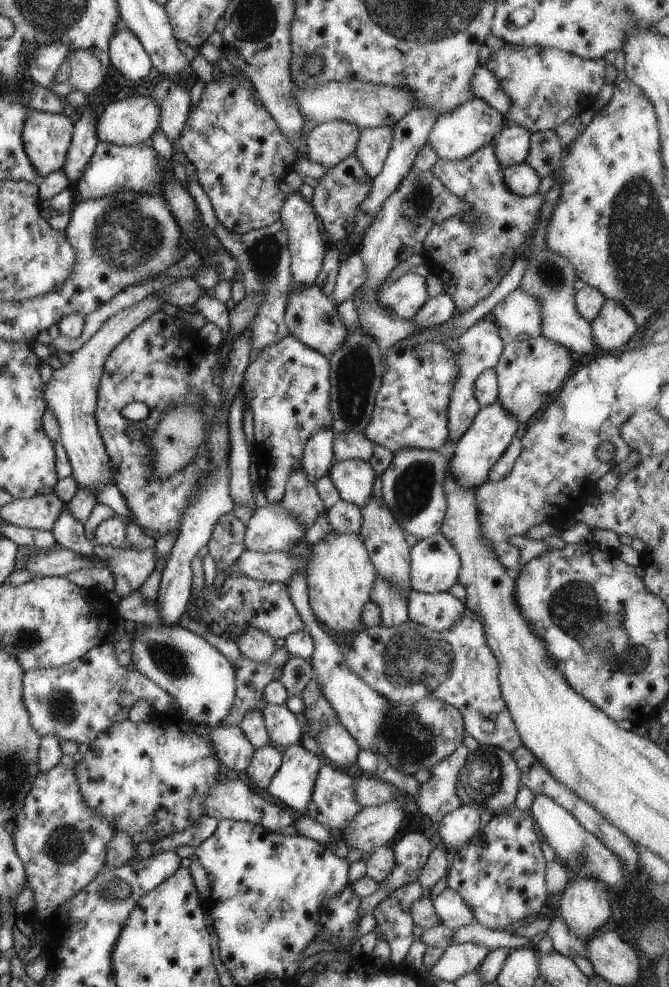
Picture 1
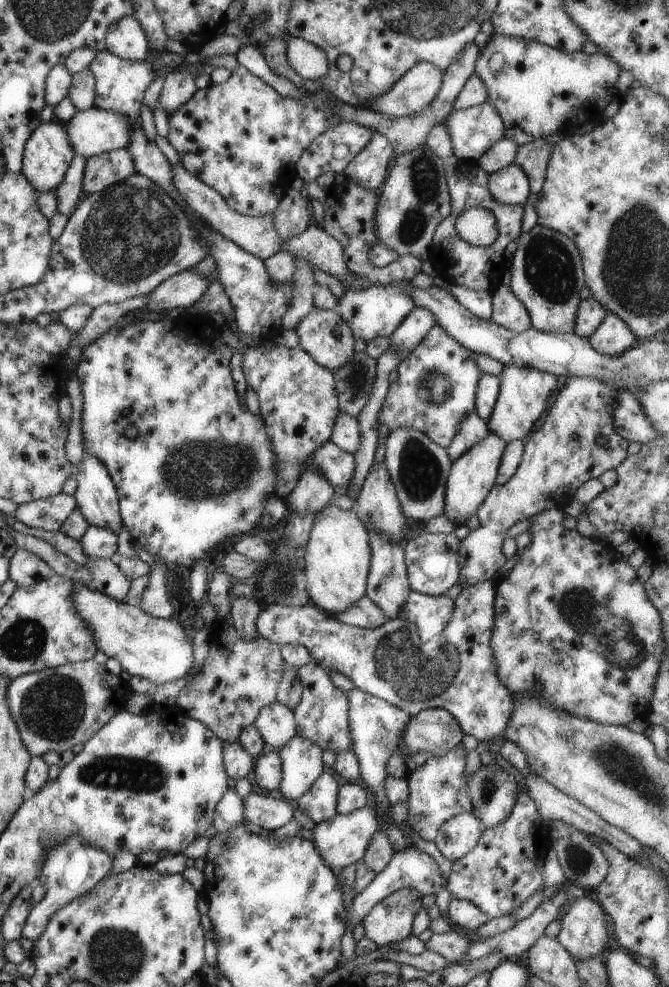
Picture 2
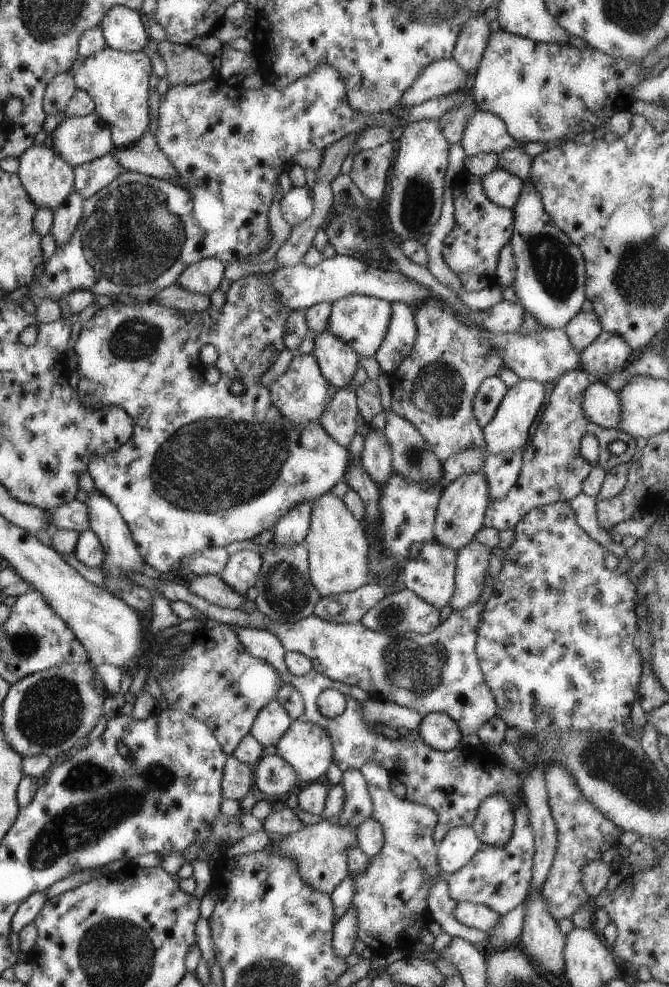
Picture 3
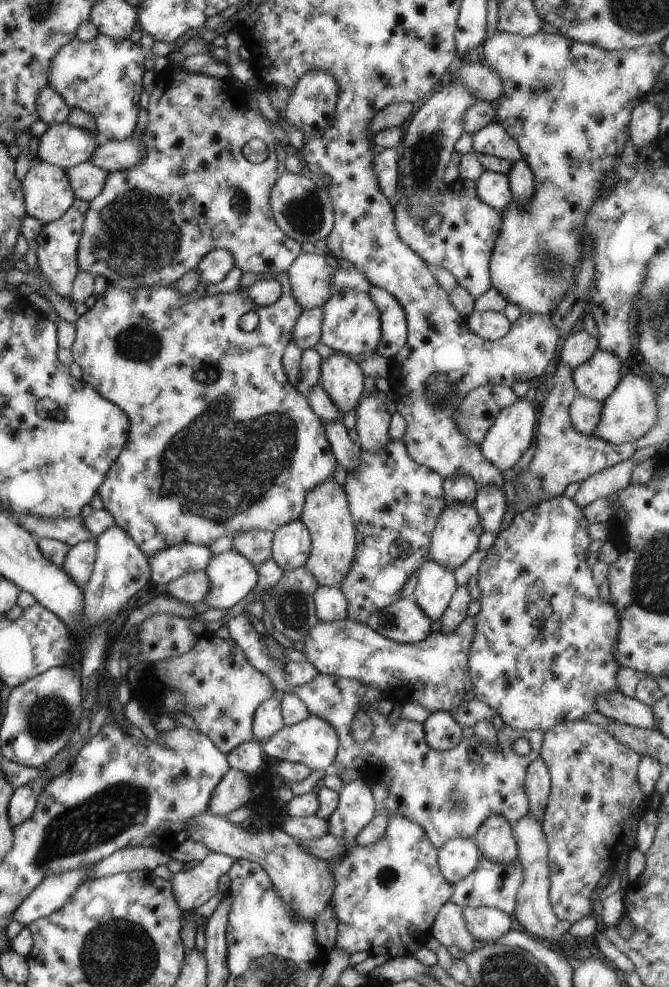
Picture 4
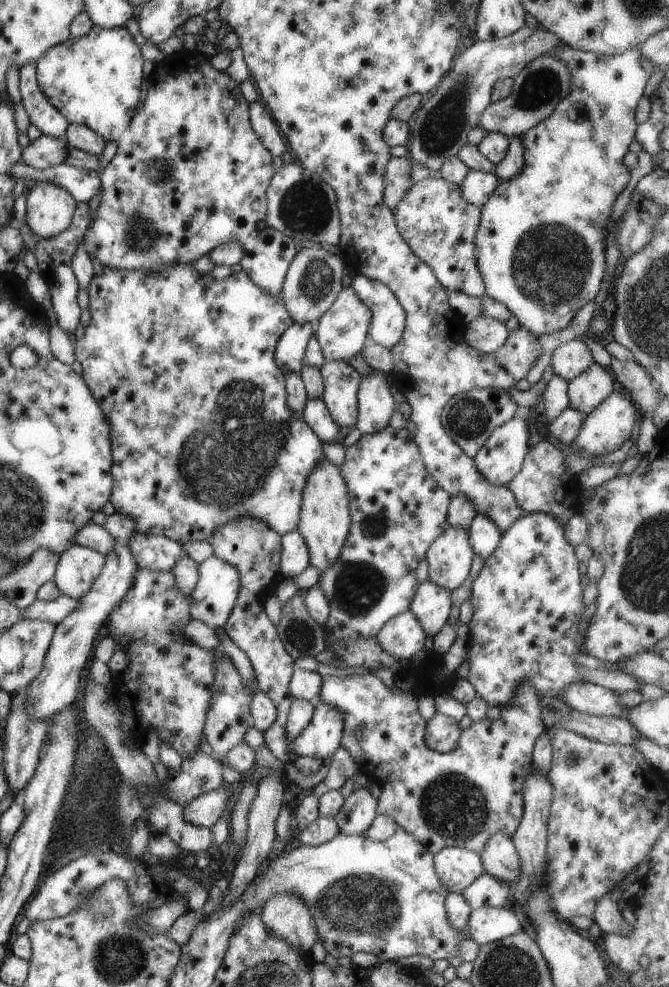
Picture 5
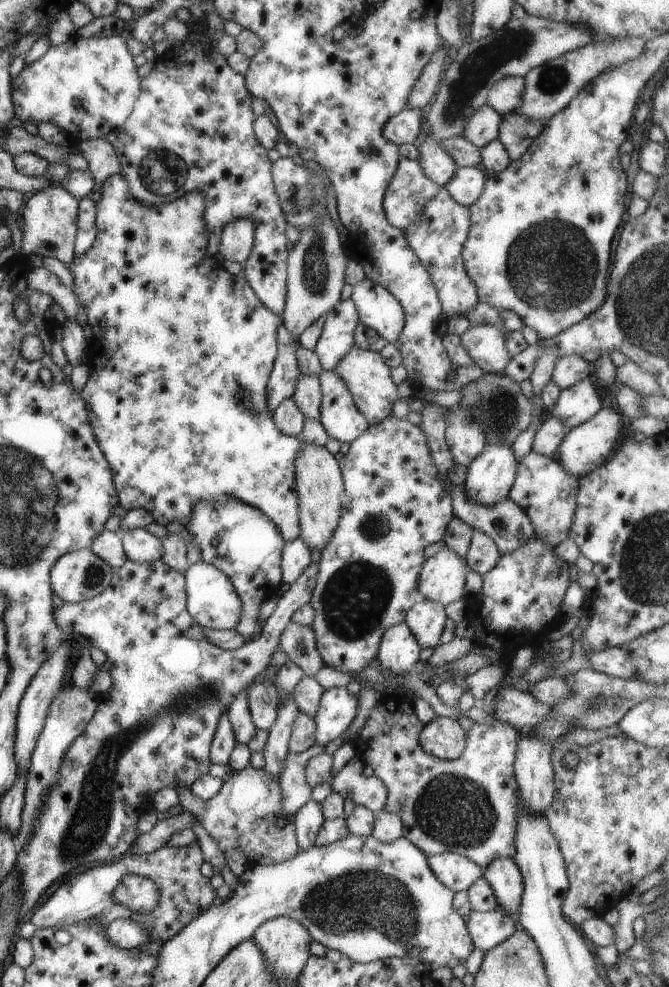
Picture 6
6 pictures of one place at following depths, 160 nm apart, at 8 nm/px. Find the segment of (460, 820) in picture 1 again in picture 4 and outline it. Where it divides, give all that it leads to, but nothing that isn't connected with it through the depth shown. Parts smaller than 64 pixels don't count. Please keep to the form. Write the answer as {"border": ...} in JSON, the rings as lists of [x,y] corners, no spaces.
{"border":[[[471,837],[449,838],[437,852],[437,867],[441,877],[453,885],[461,878],[465,878],[471,870],[475,870],[479,850]]]}

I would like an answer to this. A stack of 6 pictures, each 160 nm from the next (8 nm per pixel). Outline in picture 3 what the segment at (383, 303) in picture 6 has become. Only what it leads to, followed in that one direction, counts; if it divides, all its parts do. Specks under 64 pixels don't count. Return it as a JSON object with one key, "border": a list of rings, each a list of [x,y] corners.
{"border":[[[399,301],[389,304],[392,311],[387,330],[379,348],[375,351],[374,357],[380,366],[381,373],[391,376],[395,367],[399,366],[399,363],[411,350],[416,328],[413,308]]]}

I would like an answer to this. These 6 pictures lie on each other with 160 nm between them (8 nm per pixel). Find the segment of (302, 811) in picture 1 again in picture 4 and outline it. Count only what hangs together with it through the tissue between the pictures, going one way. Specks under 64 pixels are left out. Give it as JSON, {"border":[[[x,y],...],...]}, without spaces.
{"border":[[[309,715],[304,720],[284,725],[281,730],[275,732],[267,742],[260,742],[261,751],[264,752],[270,760],[288,761],[295,764],[307,766],[313,771],[329,771],[336,756],[338,748],[338,738],[333,730],[333,726],[317,716]]]}

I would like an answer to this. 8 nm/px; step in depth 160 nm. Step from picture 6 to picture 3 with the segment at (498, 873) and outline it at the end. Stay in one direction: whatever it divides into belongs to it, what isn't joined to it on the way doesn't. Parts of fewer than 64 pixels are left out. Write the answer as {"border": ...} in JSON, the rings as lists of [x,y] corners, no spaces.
{"border":[[[492,794],[481,801],[470,827],[480,843],[500,847],[511,836],[513,823],[514,814],[508,800]]]}

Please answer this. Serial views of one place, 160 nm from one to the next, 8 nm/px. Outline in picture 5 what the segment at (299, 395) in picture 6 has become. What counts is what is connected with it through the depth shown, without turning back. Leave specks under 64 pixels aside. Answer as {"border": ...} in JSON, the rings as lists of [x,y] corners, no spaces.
{"border":[[[319,397],[316,399],[306,399],[301,414],[302,419],[320,438],[321,442],[338,443],[336,441],[336,434],[339,427],[333,422],[327,407]]]}

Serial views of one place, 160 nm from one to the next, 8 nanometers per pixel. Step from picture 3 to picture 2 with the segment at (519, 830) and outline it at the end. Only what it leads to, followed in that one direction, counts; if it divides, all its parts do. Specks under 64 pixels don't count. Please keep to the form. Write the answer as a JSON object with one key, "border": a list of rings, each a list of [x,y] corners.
{"border":[[[519,788],[515,800],[513,810],[503,822],[491,828],[483,828],[475,846],[468,850],[467,854],[452,862],[451,870],[446,878],[446,890],[451,897],[472,902],[489,919],[510,914],[538,888],[543,888],[541,870],[546,852],[539,849],[539,836],[541,836],[539,830],[541,830],[542,818],[528,793]]]}

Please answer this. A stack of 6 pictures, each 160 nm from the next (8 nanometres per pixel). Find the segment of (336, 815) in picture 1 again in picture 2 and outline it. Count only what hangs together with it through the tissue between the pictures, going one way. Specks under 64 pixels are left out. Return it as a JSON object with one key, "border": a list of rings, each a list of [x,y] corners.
{"border":[[[322,772],[311,783],[311,786],[295,800],[299,810],[311,818],[315,825],[330,819],[337,813],[335,805],[339,782],[333,777],[327,772]]]}

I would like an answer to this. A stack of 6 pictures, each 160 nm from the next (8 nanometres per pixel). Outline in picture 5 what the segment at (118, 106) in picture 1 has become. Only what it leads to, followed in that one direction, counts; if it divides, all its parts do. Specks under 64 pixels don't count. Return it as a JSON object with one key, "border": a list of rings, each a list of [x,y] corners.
{"border":[[[40,135],[22,149],[20,158],[25,165],[41,170],[63,163],[68,148],[64,139]]]}

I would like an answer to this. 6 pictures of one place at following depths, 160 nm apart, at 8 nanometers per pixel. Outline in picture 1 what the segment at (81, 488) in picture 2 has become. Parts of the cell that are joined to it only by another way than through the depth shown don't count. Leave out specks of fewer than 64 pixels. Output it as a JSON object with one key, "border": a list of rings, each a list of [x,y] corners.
{"border":[[[147,295],[141,302],[129,308],[123,308],[117,314],[107,318],[99,330],[85,341],[79,350],[69,354],[68,362],[61,364],[57,370],[51,370],[51,380],[41,388],[45,408],[51,411],[57,420],[59,442],[63,446],[71,468],[70,476],[74,478],[78,488],[93,490],[93,494],[97,495],[105,488],[111,474],[109,458],[97,431],[94,416],[96,395],[105,358],[139,322],[143,322],[153,312],[158,312],[165,303],[165,300],[159,296]]]}

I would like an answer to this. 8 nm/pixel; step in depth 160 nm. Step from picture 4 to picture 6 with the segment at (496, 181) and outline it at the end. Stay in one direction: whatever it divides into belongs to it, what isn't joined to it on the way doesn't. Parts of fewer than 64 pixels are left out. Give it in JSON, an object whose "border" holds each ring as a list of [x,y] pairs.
{"border":[[[457,167],[454,175],[451,176],[443,186],[447,189],[449,196],[451,196],[458,205],[468,207],[472,202],[477,200],[487,179],[488,175],[484,175],[477,167]]]}

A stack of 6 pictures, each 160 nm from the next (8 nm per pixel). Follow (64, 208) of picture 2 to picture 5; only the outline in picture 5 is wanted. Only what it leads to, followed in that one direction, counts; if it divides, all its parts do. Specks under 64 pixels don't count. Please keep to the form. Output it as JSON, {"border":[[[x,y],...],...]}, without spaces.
{"border":[[[79,201],[75,205],[67,230],[56,234],[48,239],[39,239],[36,243],[33,254],[37,262],[38,273],[48,286],[48,292],[51,297],[52,309],[56,316],[56,325],[67,335],[67,333],[78,333],[79,329],[79,306],[75,301],[77,292],[77,281],[73,274],[70,260],[77,248],[82,242],[82,236],[90,223],[89,208],[87,203]]]}

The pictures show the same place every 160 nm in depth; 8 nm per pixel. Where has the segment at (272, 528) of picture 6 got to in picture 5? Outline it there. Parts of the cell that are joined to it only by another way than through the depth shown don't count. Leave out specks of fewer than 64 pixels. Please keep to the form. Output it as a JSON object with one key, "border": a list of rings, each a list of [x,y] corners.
{"border":[[[239,517],[232,518],[214,528],[205,542],[211,544],[212,555],[215,558],[228,562],[239,573],[239,592],[233,610],[222,626],[222,630],[235,643],[235,646],[247,655],[254,670],[258,690],[266,694],[275,705],[277,711],[275,720],[265,732],[262,732],[264,746],[285,765],[283,770],[288,781],[294,782],[301,788],[313,788],[325,778],[329,766],[321,765],[317,772],[305,776],[292,764],[297,756],[288,750],[284,724],[293,699],[289,694],[288,682],[295,669],[295,663],[294,658],[287,654],[284,644],[279,640],[276,625],[269,621],[262,606],[262,596],[271,594],[280,579],[278,571],[281,550],[280,536],[264,522],[253,520],[251,517]]]}

